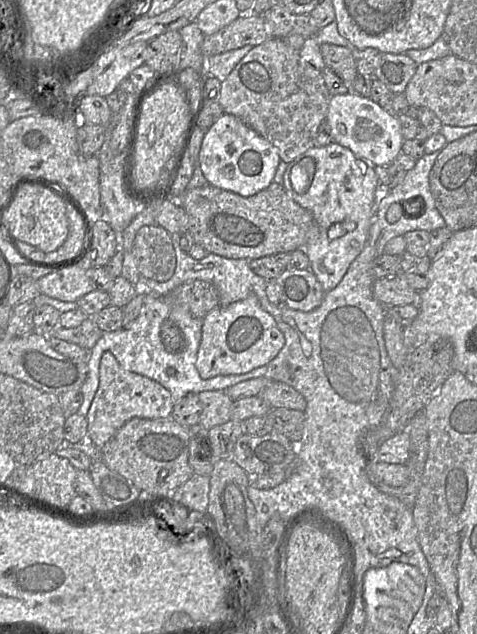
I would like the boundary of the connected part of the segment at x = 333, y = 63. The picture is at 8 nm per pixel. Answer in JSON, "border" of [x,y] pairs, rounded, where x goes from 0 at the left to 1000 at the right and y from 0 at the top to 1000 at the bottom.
{"border":[[[690,68],[671,69],[671,82],[683,106],[696,109],[719,128],[730,144],[736,142],[751,118],[738,76],[717,74]]]}

